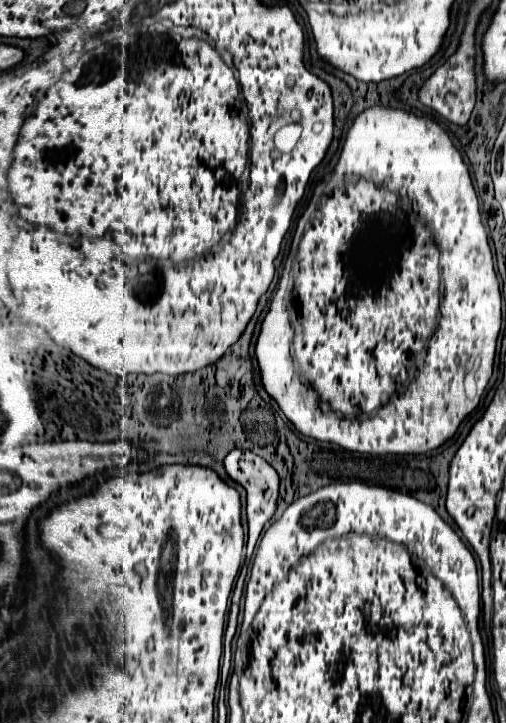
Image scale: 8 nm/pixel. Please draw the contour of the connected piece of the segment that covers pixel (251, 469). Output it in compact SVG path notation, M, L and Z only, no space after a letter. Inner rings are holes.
M231 450L231 452L227 454L225 468L227 468L227 474L247 490L247 524L249 524L249 534L247 534L244 563L240 568L241 572L239 572L233 588L231 608L229 608L229 610L231 610L231 612L229 612L229 620L237 620L239 604L241 604L249 565L254 556L257 541L261 534L261 530L263 530L263 526L273 518L273 514L275 514L275 510L277 510L277 498L279 498L279 474L277 474L277 470L275 470L265 458L253 454L251 450Z

